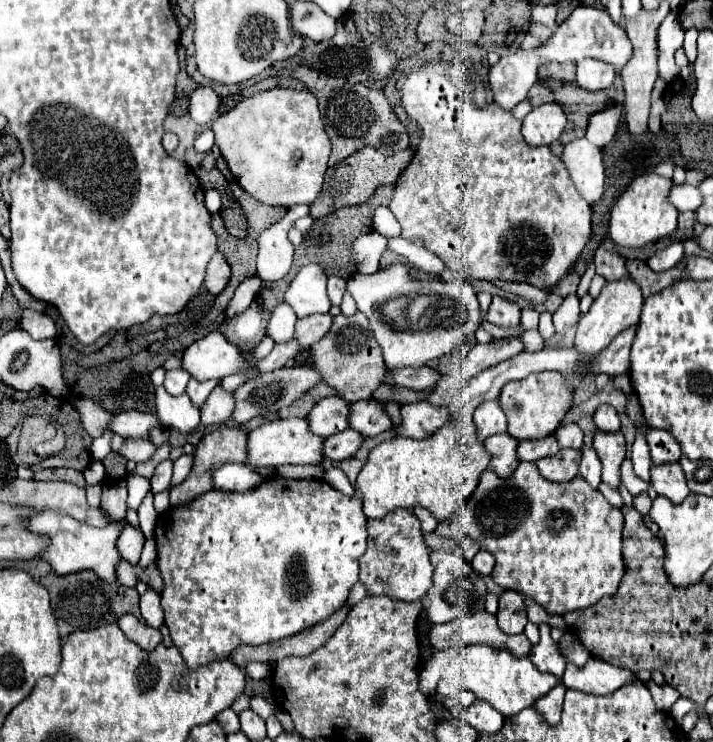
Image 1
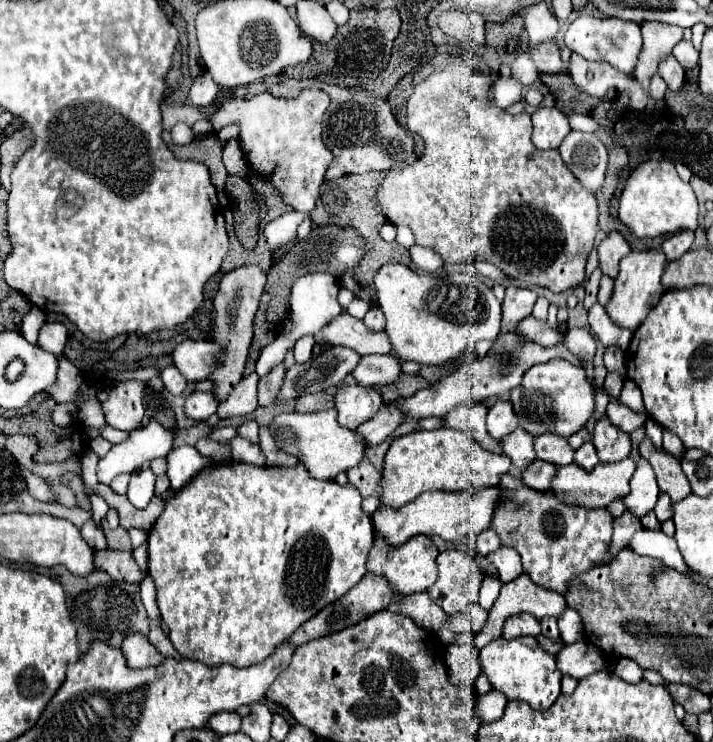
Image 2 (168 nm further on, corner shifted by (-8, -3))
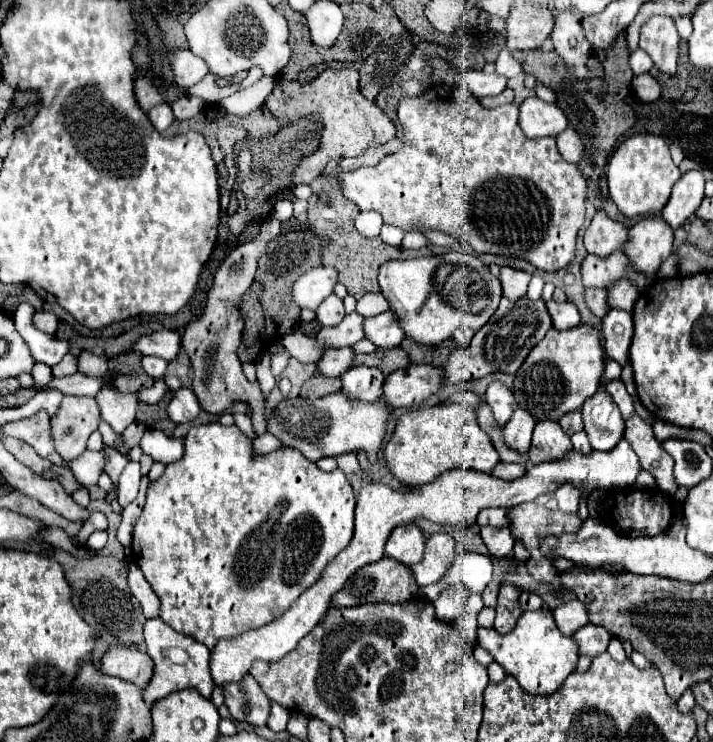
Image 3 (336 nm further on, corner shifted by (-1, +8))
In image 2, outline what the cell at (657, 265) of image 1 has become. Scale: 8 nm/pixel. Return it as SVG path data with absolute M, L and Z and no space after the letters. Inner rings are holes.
M681 230L679 234L673 234L669 240L663 242L663 252L667 260L681 258L693 244L693 230Z

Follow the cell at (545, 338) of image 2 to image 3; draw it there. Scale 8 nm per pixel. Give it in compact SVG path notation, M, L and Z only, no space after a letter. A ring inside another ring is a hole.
M546 301L546 307L548 307L548 313L552 317L552 325L558 329L558 331L564 331L564 329L572 329L576 325L580 325L580 315L578 315L578 309L572 305L572 303L554 303L554 301Z

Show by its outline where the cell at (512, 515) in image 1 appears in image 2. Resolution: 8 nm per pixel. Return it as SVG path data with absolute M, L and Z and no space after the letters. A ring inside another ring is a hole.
M511 474L501 476L499 488L509 500L497 508L491 528L497 530L501 546L519 552L523 570L537 586L565 594L573 576L591 570L593 562L609 556L613 516L609 516L607 508L569 508L567 504L561 504L561 500L545 496L545 492L525 488L521 480Z

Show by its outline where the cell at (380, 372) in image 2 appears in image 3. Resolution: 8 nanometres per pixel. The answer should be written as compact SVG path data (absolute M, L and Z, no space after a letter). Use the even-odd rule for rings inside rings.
M350 347L326 351L326 355L320 359L320 373L326 377L340 377L342 373L346 373L356 365L354 359L356 359L356 351Z

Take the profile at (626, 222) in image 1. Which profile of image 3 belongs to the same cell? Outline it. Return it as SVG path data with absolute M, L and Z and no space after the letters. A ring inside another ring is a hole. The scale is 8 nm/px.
M632 135L614 151L608 161L608 189L616 207L626 217L656 215L670 199L674 183L682 177L680 169L672 163L670 149L662 137L656 135Z

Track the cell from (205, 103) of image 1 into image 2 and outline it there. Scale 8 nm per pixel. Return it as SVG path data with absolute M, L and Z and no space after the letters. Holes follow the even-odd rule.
M203 72L193 80L193 86L189 90L189 100L195 108L205 108L215 100L217 92L219 92L219 86L211 78L211 74Z

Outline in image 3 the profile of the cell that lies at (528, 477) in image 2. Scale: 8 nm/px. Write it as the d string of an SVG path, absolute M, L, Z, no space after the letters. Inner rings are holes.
M498 463L494 469L492 469L492 475L494 477L500 477L504 481L514 481L518 477L522 477L526 473L526 467L518 465L518 463Z

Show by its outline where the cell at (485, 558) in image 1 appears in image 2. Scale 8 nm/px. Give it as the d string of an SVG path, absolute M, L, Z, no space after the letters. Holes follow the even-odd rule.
M501 546L499 550L487 554L487 560L491 564L495 564L501 584L507 584L507 582L515 580L519 576L519 572L523 570L521 568L521 558L517 556L517 552L513 552L513 548L503 548Z

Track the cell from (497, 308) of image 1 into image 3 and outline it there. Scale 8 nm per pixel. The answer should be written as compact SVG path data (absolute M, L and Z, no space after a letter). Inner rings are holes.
M502 267L500 269L500 283L502 283L502 295L508 297L510 301L516 301L522 295L526 295L530 275L524 271L514 271L510 267Z

